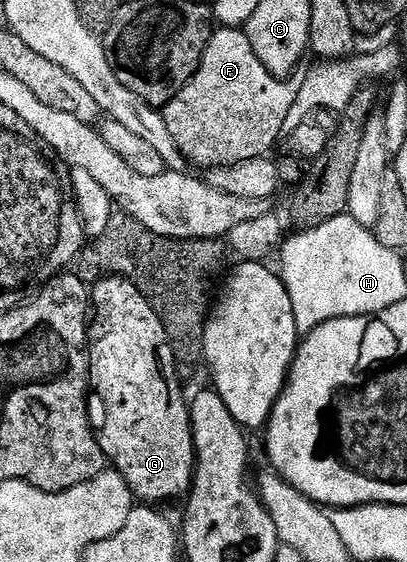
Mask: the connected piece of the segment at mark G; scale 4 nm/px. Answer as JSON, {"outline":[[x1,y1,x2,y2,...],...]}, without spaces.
{"outline":[[112,273,106,274,104,277,96,280,91,287,92,292,92,306,99,313,101,319,97,319,97,329,93,330,92,342,92,360,89,364,89,381,94,392,101,394,101,399,105,402,105,424,100,424,99,438,101,440,101,448,105,454,106,460,116,470,121,472,124,476,134,496,142,504,145,505,161,505,157,503,165,503,168,499,177,499,188,496,193,486,193,476,197,465,197,448,193,446,193,424,189,418,190,404,187,402,186,396,177,392,177,383,174,382,173,374,160,374,158,372,159,364,161,364,161,346,167,338,165,334,165,325,161,320,161,316,157,310,149,303,149,298,144,295,133,284,130,279,126,279,124,275,114,275]]}

